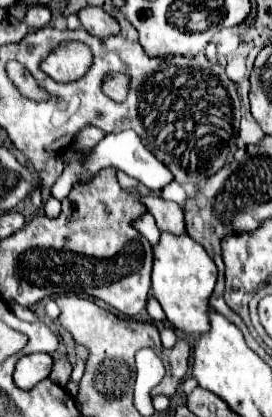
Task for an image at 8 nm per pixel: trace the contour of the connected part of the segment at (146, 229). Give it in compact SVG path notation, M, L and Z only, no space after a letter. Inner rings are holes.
M145 212L141 218L137 218L135 224L133 224L133 228L135 228L141 236L145 236L151 244L157 244L157 240L159 240L159 228L157 228L157 224L155 224L155 218L151 218L151 214Z

